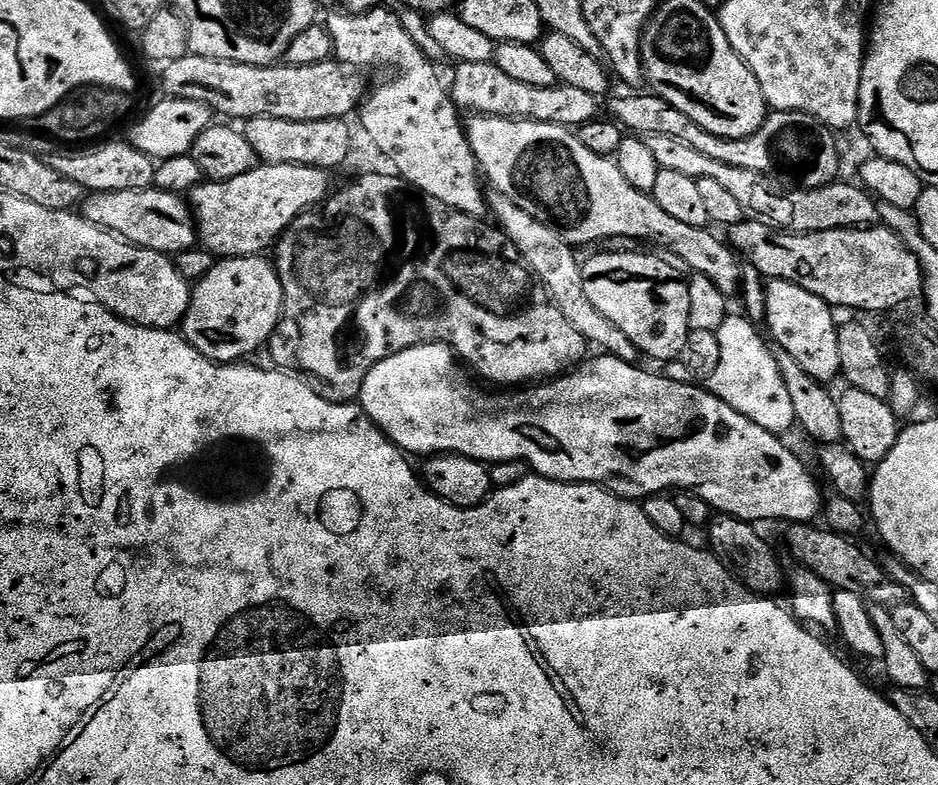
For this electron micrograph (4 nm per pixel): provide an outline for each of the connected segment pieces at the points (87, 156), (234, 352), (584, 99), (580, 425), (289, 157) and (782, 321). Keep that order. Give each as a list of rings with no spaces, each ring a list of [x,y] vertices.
[[[105,139],[95,146],[81,147],[84,148],[81,152],[60,152],[57,156],[49,155],[47,157],[48,165],[54,170],[58,170],[58,174],[70,178],[70,182],[78,182],[78,186],[82,186],[85,193],[88,194],[153,187],[156,182],[157,161],[142,154],[142,150],[129,144],[127,139],[112,139]]]
[[[230,256],[217,259],[215,266],[206,274],[206,278],[195,281],[190,306],[182,321],[182,335],[206,358],[218,364],[231,364],[243,361],[251,352],[267,345],[280,321],[284,309],[282,282],[271,259],[258,256]]]
[[[494,62],[457,63],[455,68],[452,84],[450,80],[452,101],[456,103],[457,109],[465,113],[468,111],[468,114],[497,116],[507,120],[533,120],[573,130],[578,130],[601,115],[601,101],[598,97],[586,94],[586,90],[578,90],[574,86],[561,83],[550,86],[526,86],[526,82],[517,82],[516,79],[502,74],[502,70]]]
[[[439,342],[435,344],[419,344],[418,346],[414,346],[413,348],[407,348],[406,350],[402,350],[398,354],[394,354],[390,358],[386,358],[382,362],[378,362],[375,366],[373,366],[372,369],[370,369],[370,371],[366,374],[366,378],[364,379],[364,385],[362,386],[362,390],[360,391],[360,395],[358,397],[358,403],[360,407],[363,408],[364,413],[366,413],[367,416],[369,416],[371,420],[375,422],[377,428],[379,428],[380,431],[383,432],[384,435],[387,436],[388,439],[391,440],[397,448],[403,450],[405,453],[411,454],[413,457],[415,457],[414,455],[416,455],[420,456],[419,458],[427,458],[429,456],[439,456],[441,454],[447,454],[449,456],[465,456],[466,458],[470,458],[471,460],[481,461],[489,466],[498,463],[506,463],[510,460],[522,460],[528,464],[529,469],[531,469],[531,471],[535,473],[535,475],[544,476],[547,480],[560,480],[564,484],[599,484],[600,487],[608,489],[609,492],[613,492],[615,496],[620,496],[624,500],[630,500],[633,502],[643,502],[647,500],[649,496],[659,496],[661,494],[667,493],[669,490],[683,490],[685,492],[693,492],[694,495],[703,498],[703,500],[706,501],[707,504],[717,513],[726,516],[732,516],[736,520],[746,520],[749,522],[761,522],[760,520],[788,520],[787,522],[812,522],[815,521],[817,517],[821,515],[822,496],[820,500],[820,488],[818,485],[816,485],[815,478],[812,477],[810,473],[808,473],[807,466],[804,465],[803,462],[800,461],[799,458],[796,457],[795,454],[792,453],[791,450],[788,449],[782,441],[780,441],[783,439],[781,439],[781,437],[777,435],[777,433],[771,432],[770,430],[762,430],[762,426],[758,426],[754,422],[750,422],[750,418],[746,418],[742,414],[738,414],[738,410],[734,410],[729,404],[719,400],[718,397],[715,396],[715,394],[708,391],[707,387],[700,386],[700,388],[695,388],[694,385],[688,384],[689,382],[685,382],[684,380],[672,379],[671,375],[664,374],[664,376],[655,376],[654,373],[647,372],[647,370],[644,368],[635,368],[636,366],[637,365],[635,363],[629,362],[627,360],[620,360],[616,356],[609,356],[607,354],[596,354],[596,357],[594,357],[593,360],[591,360],[591,358],[585,359],[583,363],[581,363],[579,366],[571,369],[571,371],[569,371],[567,374],[561,375],[559,378],[552,378],[549,379],[547,382],[537,383],[535,386],[524,386],[521,387],[519,390],[488,390],[492,392],[483,392],[483,390],[479,388],[479,386],[481,387],[481,385],[477,383],[477,381],[473,379],[471,375],[469,375],[469,373],[466,371],[465,365],[461,363],[456,353],[453,352],[452,349],[448,347],[448,345]]]
[[[259,116],[253,120],[243,121],[242,131],[246,142],[254,146],[257,161],[265,164],[301,164],[307,168],[333,170],[352,152],[352,132],[348,129],[349,121],[344,118],[335,120],[315,120],[314,122],[290,122],[282,118]]]
[[[768,280],[764,293],[766,302],[766,325],[772,331],[779,347],[810,374],[810,378],[829,382],[841,375],[838,358],[838,320],[835,320],[833,309],[822,298],[810,294],[802,286],[789,280]]]

